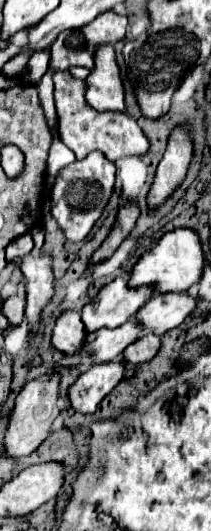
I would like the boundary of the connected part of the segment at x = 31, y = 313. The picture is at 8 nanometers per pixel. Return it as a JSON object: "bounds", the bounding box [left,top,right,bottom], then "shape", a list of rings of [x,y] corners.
{"bounds":[19,254,53,328],"shape":[[[25,254],[19,262],[19,268],[27,282],[27,306],[25,316],[29,320],[29,326],[35,328],[39,322],[39,314],[43,306],[53,296],[53,270],[51,270],[51,256],[49,254]]]}

